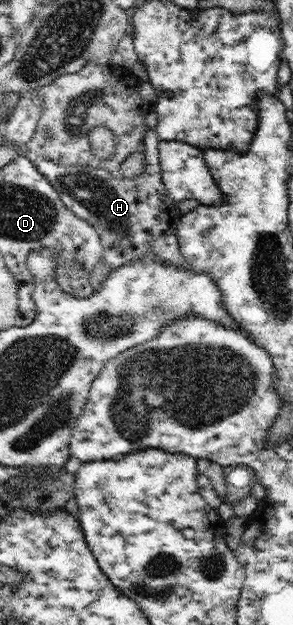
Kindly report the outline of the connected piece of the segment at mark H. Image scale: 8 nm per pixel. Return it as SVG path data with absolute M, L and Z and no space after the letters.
M151 128L144 133L141 149L145 156L145 170L130 179L110 175L101 167L60 165L40 156L31 156L36 168L46 176L63 204L96 230L102 242L103 259L112 270L144 255L153 255L161 263L176 267L185 265L177 238L177 223L181 212L177 202L169 198L162 181L160 141L156 134L155 129Z

